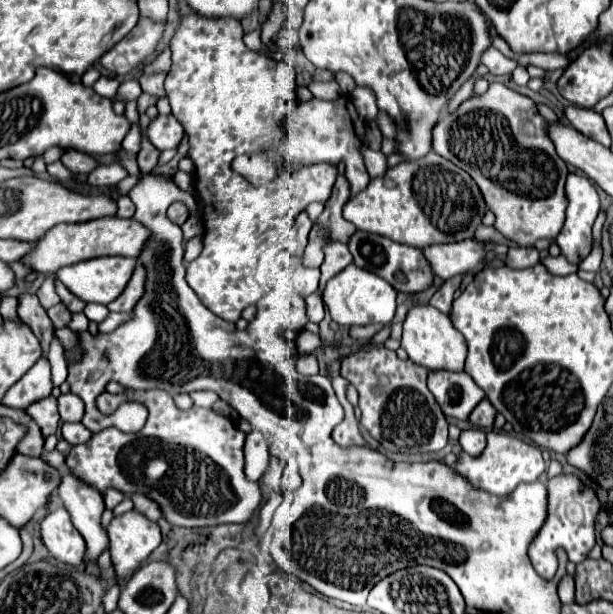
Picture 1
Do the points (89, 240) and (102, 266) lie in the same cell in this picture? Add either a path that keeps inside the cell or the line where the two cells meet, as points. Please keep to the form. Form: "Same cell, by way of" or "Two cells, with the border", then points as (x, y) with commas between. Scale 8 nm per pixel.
Two cells, with the border (56, 273), (63, 267), (71, 266), (87, 259), (96, 259), (97, 257), (122, 255), (135, 259)

